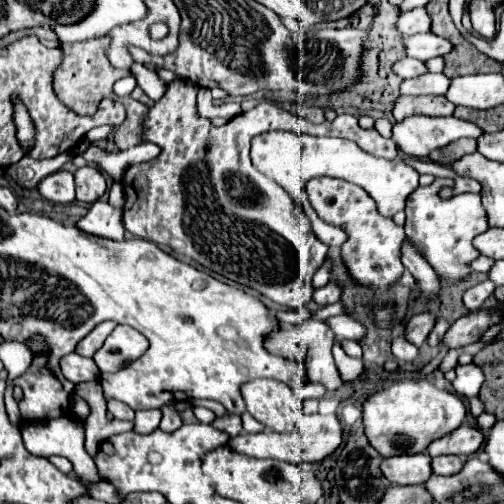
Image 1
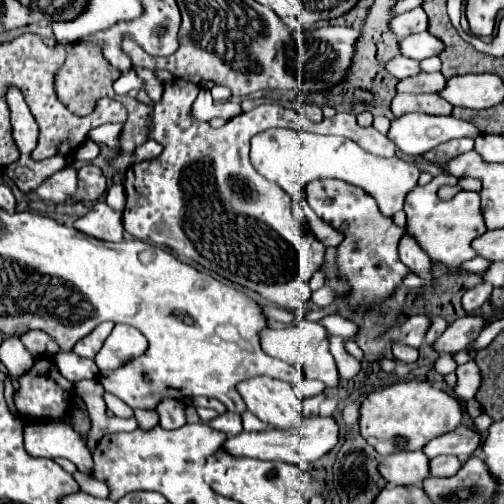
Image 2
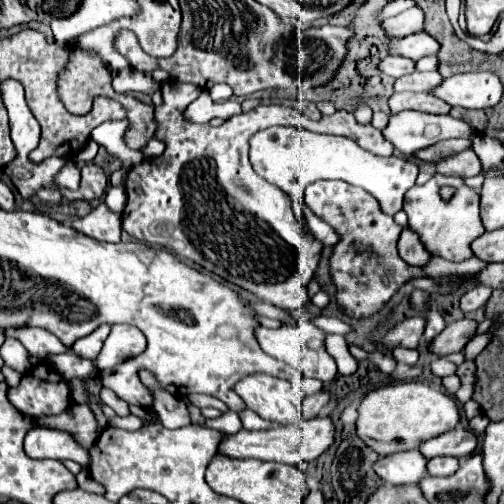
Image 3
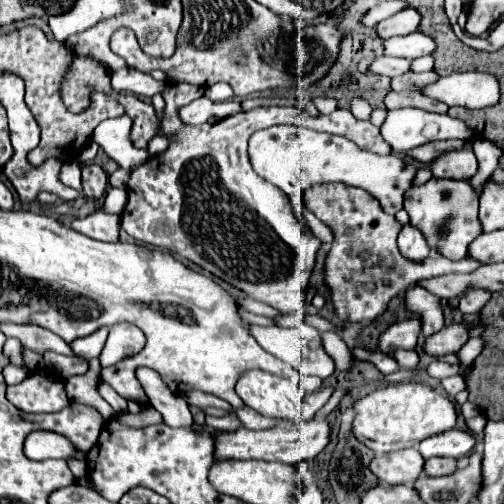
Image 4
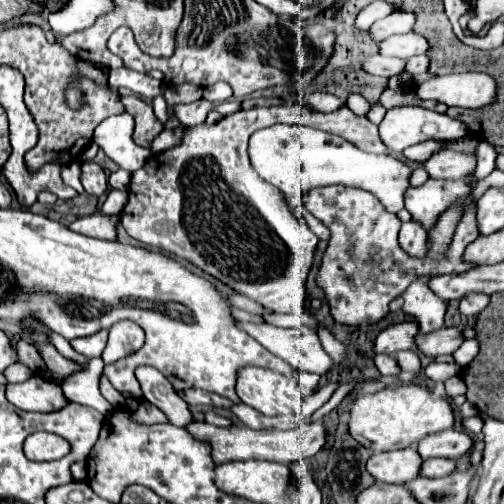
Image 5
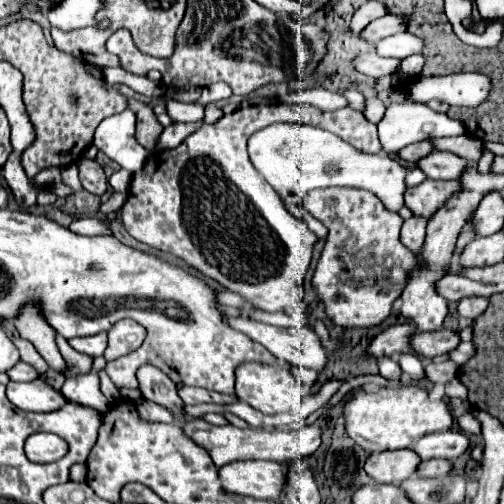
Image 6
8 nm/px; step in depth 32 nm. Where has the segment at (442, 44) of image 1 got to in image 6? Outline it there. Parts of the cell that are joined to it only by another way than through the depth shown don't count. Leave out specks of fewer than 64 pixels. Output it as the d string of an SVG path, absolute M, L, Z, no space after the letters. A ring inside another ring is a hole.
M402 32L396 36L388 36L374 44L376 52L380 56L392 56L392 58L404 58L410 54L422 52L422 40L410 32Z

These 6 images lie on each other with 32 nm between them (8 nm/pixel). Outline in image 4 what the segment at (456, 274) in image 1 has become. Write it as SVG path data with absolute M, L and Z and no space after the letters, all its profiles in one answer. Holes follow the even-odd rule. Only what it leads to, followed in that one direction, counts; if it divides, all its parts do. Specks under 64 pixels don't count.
M430 178L422 186L412 186L404 194L404 210L410 214L410 222L424 232L428 246L450 260L466 258L468 244L482 234L482 226L478 222L478 196L466 180ZM444 224L448 224L450 232L448 238L440 240L438 228Z

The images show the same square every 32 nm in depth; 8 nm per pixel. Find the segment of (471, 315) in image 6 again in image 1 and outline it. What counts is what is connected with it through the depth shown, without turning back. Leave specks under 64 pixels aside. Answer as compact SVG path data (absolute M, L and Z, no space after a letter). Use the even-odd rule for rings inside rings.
M486 280L486 282L482 282L482 284L476 284L474 288L470 288L470 290L464 292L464 306L466 306L470 312L480 310L482 304L486 302L486 298L492 296L494 288L496 288L496 286L494 286L490 280Z

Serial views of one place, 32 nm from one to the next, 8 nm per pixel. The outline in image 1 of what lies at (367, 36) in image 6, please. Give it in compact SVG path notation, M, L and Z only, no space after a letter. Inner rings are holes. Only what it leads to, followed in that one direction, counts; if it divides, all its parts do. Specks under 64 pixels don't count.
M414 8L410 12L404 12L396 20L396 30L402 36L418 34L418 32L430 32L430 16L424 8Z

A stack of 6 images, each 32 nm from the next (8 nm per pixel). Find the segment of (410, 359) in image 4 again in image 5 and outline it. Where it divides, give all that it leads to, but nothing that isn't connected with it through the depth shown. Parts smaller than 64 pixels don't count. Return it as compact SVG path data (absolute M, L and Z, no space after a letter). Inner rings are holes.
M398 352L398 364L404 372L410 372L410 374L420 374L422 372L422 366L420 366L420 358L416 352Z

